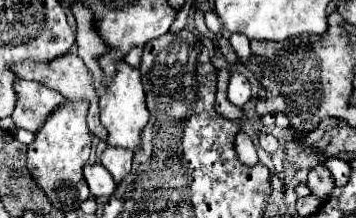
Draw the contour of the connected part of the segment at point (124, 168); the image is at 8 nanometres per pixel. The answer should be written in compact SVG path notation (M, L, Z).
M106 148L100 162L104 168L108 168L108 172L114 176L116 184L120 184L132 170L132 158L134 154L130 150L124 148Z

